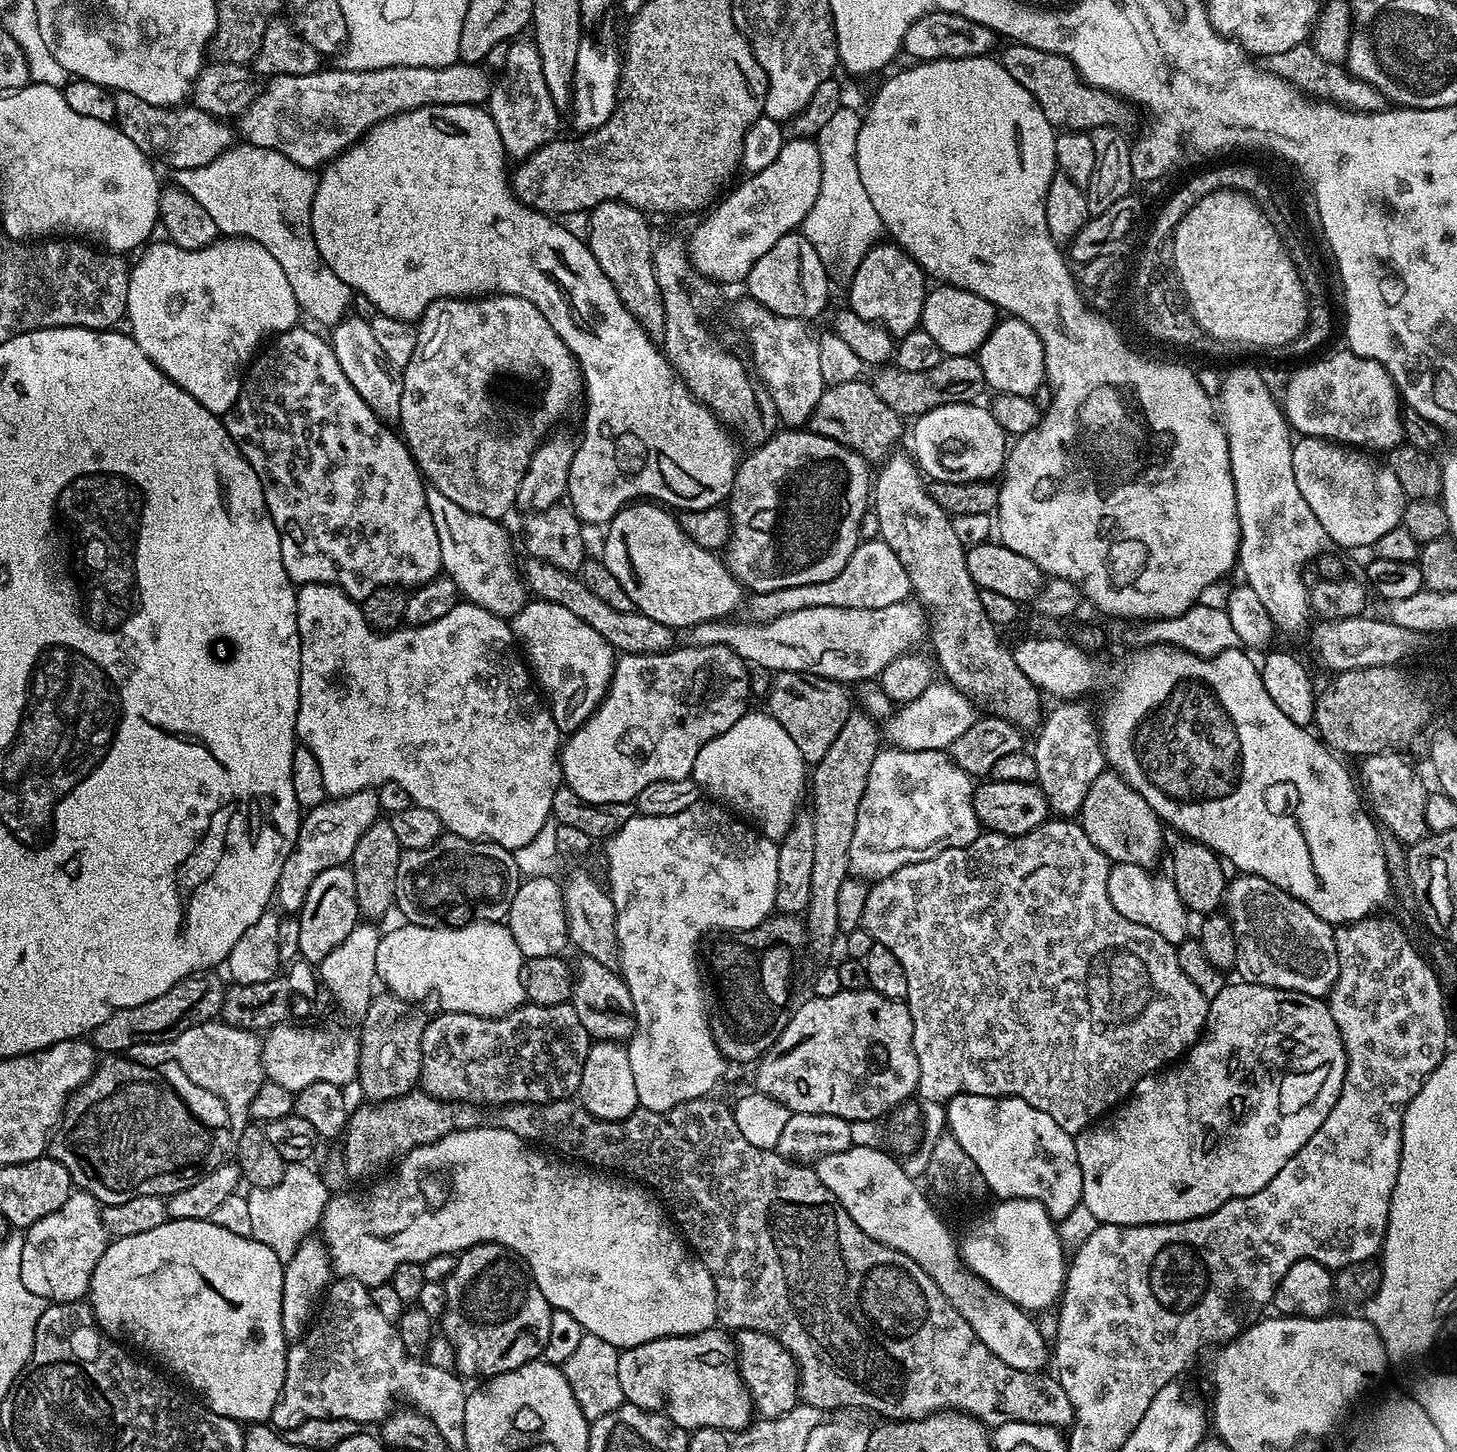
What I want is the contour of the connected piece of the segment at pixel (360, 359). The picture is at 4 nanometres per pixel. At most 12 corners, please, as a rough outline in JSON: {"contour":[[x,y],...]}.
{"contour":[[349,314],[330,343],[350,386],[385,422],[403,379],[367,319]]}

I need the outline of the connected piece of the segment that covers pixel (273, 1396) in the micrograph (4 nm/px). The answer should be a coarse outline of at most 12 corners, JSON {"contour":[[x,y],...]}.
{"contour":[[208,1220],[109,1243],[96,1323],[212,1412],[286,1392],[285,1261]]}

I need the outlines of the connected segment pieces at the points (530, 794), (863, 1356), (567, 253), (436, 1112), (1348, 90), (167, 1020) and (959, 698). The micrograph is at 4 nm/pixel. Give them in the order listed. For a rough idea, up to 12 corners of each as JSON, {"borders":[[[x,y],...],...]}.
{"borders":[[[301,584],[296,734],[527,849],[562,733],[504,616],[380,632]],[[716,1098],[514,1132],[663,1203],[803,1399],[1074,1413]],[[427,104],[319,173],[326,266],[381,316],[534,302],[588,395],[567,503],[731,497],[729,429],[489,109]],[[423,1090],[351,1113],[346,1172],[481,1127],[481,1109]],[[1305,42],[1267,57],[1276,76],[1353,112],[1389,111],[1381,89]],[[217,971],[188,976],[142,1006],[115,1009],[92,1033],[101,1053],[168,1043],[215,1019]],[[933,682],[886,721],[902,750],[948,750],[974,719],[973,701]]]}

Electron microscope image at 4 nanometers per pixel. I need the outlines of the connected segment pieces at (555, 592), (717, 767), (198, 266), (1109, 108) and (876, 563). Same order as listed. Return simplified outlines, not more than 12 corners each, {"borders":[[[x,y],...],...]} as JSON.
{"borders":[[[525,559],[535,599],[566,606],[617,653],[677,647],[677,629],[606,606],[579,575]],[[764,710],[698,750],[690,778],[783,840],[806,761]],[[253,240],[145,247],[130,335],[223,417],[302,313]],[[998,56],[1060,130],[1123,125],[1129,105],[1064,56]],[[881,538],[856,545],[830,582],[755,593],[749,621],[810,606],[877,608],[912,583]]]}

